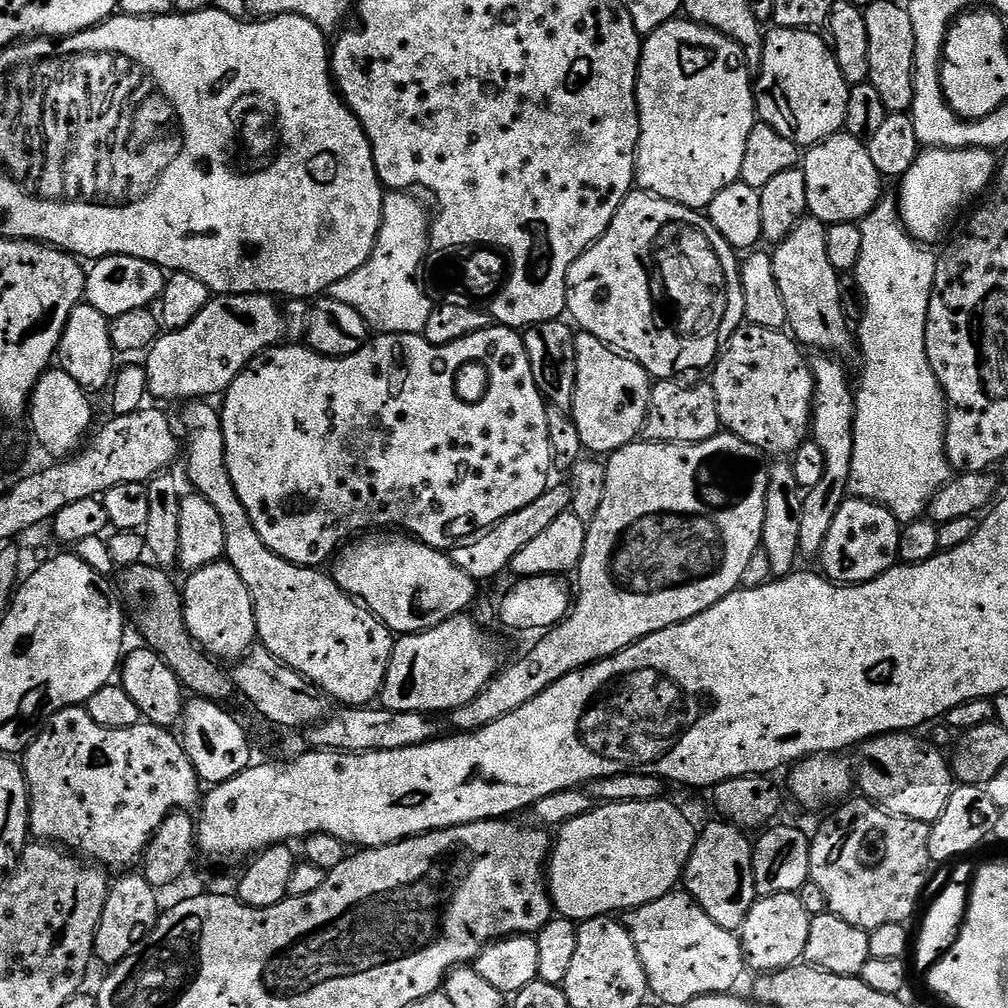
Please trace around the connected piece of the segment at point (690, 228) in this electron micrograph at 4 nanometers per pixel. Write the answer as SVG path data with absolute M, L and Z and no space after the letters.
M633 190L628 193L628 197L622 202L622 206L614 214L614 218L603 236L595 244L589 246L570 266L566 312L569 317L573 316L571 319L577 329L590 333L603 344L616 349L621 356L628 356L632 360L637 360L646 369L653 381L676 380L677 378L684 378L687 372L700 372L703 368L705 370L711 369L722 351L722 346L727 344L728 339L735 334L736 329L745 323L737 253L726 242L726 238L722 238L722 234L718 234L718 230L714 230L714 226L708 220L707 215L681 204L663 200L661 196L653 196L651 192Z

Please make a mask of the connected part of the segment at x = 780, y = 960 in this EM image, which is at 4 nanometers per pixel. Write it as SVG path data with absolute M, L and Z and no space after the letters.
M797 893L760 896L752 903L746 922L738 929L745 965L756 974L771 974L799 965L804 960L812 918L806 914L806 906L802 906L802 898Z

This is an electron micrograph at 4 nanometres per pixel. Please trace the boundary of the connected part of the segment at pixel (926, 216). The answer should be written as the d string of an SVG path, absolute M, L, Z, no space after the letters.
M924 148L917 156L914 166L910 166L910 170L906 170L906 174L899 181L898 207L905 232L917 242L938 239L943 234L944 227L955 218L956 211L971 196L978 195L980 191L983 193L991 185L997 167L997 157L987 148Z

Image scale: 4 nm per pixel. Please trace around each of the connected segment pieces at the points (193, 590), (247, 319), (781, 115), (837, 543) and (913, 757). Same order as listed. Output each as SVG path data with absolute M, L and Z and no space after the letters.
M224 558L215 560L210 566L202 566L202 570L187 573L186 579L188 581L182 584L184 621L193 640L200 645L207 655L217 661L239 662L258 640L254 606L250 598L250 590L246 590L246 582L242 582L242 578L238 578L238 570L234 570L234 566L230 566L227 559Z
M248 292L245 296L213 295L206 310L202 310L202 314L198 314L190 326L182 326L182 330L173 332L165 331L148 349L148 395L152 398L157 396L160 400L180 400L179 402L213 398L216 395L219 397L227 392L234 378L238 378L238 374L255 356L259 356L266 348L277 347L281 343L280 336L284 335L284 313L281 305L271 295L255 292Z
M773 27L764 38L764 53L760 55L758 67L760 77L754 80L756 110L759 119L769 124L782 138L790 138L797 146L821 144L826 138L836 135L844 128L846 102L848 101L849 84L838 70L836 56L832 53L829 41L823 35L803 28Z
M845 499L844 505L830 522L830 534L822 546L818 563L827 579L842 585L865 584L883 572L895 568L900 560L899 540L902 525L882 505L873 500Z
M889 732L865 740L855 749L854 784L863 799L871 800L884 811L926 822L930 826L946 810L954 787L952 765L932 744L919 740L919 735L908 732Z

